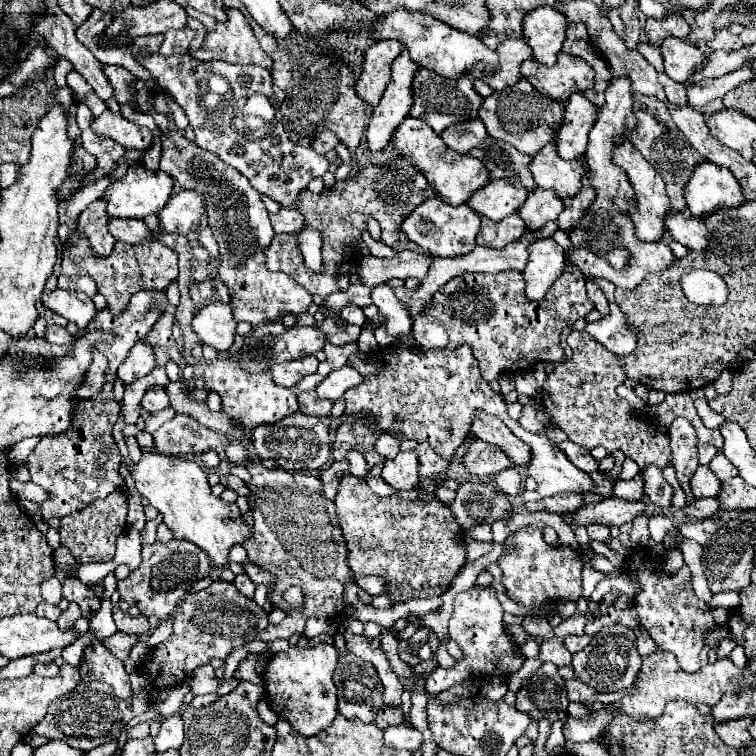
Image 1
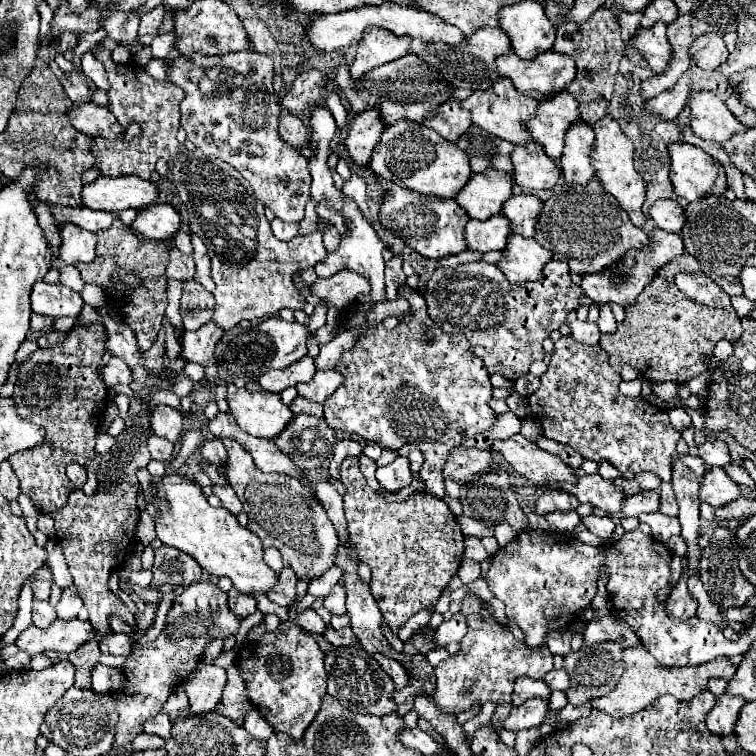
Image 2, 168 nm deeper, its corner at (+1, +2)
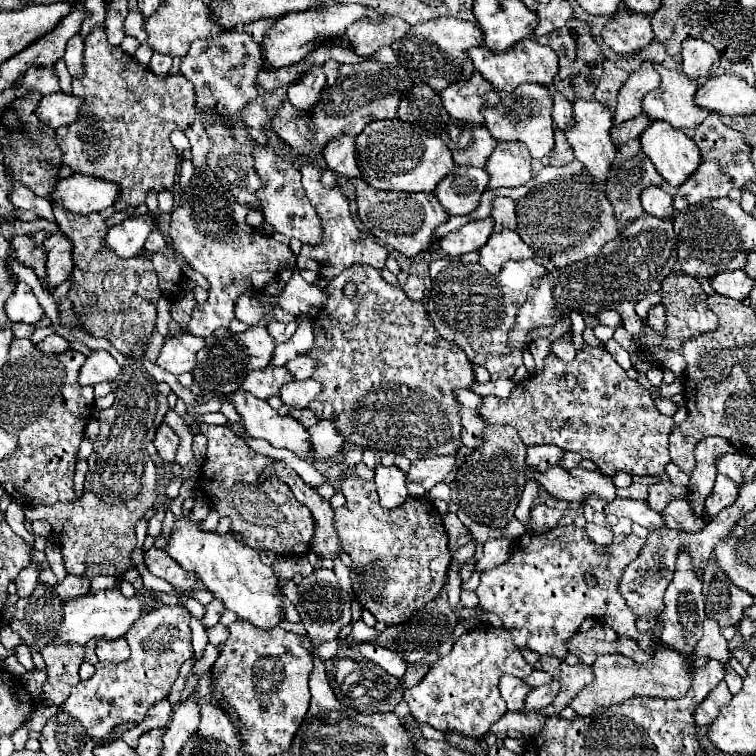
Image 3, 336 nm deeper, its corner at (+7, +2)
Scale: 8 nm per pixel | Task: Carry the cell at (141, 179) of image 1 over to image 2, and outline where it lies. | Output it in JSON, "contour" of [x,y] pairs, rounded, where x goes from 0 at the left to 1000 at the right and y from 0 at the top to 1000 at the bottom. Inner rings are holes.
{"contour":[[[132,233],[126,241],[110,246],[107,254],[110,272],[152,283],[168,275],[187,278],[202,270],[208,259],[210,249],[197,238],[187,238],[184,233],[157,233],[157,235]]]}

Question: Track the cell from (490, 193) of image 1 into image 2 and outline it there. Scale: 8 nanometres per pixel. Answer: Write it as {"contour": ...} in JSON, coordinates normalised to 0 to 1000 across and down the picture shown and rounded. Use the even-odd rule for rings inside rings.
{"contour":[[[655,222],[626,230],[602,259],[604,270],[628,291],[644,291],[663,280],[665,267],[679,257],[676,230]]]}

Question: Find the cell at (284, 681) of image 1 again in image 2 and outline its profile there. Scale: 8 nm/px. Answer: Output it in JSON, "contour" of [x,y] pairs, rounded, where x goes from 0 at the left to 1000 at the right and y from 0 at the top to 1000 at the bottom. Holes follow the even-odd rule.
{"contour":[[[388,828],[380,836],[372,836],[364,852],[324,852],[316,860],[311,878],[335,934],[348,944],[364,968],[374,968],[393,981],[422,942],[425,921],[433,915],[433,892],[422,852],[396,828]]]}

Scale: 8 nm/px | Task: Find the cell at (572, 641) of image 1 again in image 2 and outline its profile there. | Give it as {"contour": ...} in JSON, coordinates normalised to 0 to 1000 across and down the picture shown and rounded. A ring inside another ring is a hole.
{"contour":[[[806,812],[800,817],[782,820],[774,847],[776,844],[779,844],[779,852],[813,847],[824,857],[835,857],[835,854],[845,854],[848,852],[845,844],[840,841],[840,836],[835,836],[835,831],[829,831],[829,825],[824,825],[824,820],[819,820],[819,815],[811,815],[811,812]]]}

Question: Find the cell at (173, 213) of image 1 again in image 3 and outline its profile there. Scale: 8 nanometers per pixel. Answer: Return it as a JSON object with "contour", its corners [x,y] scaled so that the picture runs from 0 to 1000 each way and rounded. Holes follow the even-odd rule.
{"contour":[[[200,283],[171,286],[160,296],[149,299],[142,310],[142,325],[157,339],[181,339],[200,304],[205,302],[205,288]]]}

